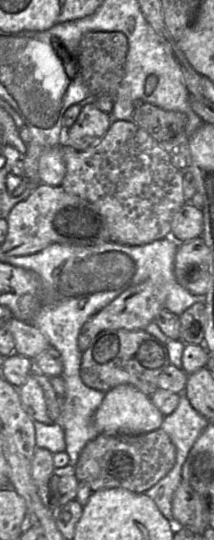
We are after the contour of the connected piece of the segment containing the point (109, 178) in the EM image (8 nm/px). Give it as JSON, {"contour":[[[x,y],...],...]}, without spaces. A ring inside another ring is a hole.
{"contour":[[[132,119],[114,120],[107,133],[95,146],[77,151],[67,145],[68,128],[60,131],[66,173],[61,187],[92,203],[104,217],[110,241],[122,245],[145,245],[171,236],[171,223],[175,214],[186,204],[183,193],[183,174],[173,165],[169,154]]]}

